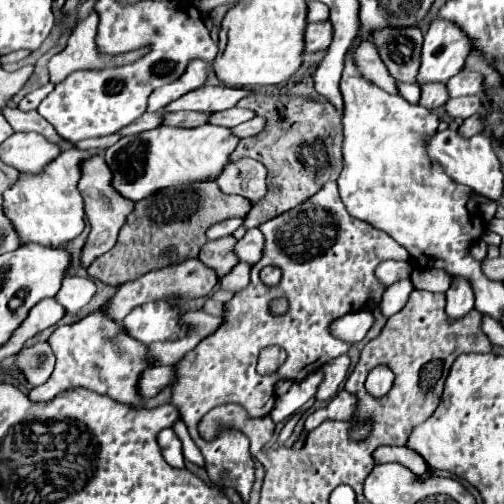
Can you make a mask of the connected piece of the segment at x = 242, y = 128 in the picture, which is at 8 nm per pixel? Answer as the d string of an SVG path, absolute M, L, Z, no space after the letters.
M254 116L252 120L242 122L242 124L234 126L234 128L230 128L230 130L232 130L232 134L236 134L238 138L248 138L248 136L254 136L256 132L260 132L260 128L264 128L264 118Z

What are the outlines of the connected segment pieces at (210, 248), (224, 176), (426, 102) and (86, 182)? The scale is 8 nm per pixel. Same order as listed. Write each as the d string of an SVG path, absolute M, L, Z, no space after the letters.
M226 236L220 240L208 240L198 254L198 260L202 264L206 264L210 270L214 270L218 276L226 276L226 272L238 264L236 256L234 256L234 244L236 238Z
M256 160L228 162L216 184L224 194L240 194L256 202L266 192L266 168Z
M424 84L418 104L428 110L434 110L434 108L444 106L446 100L448 100L448 92L444 84Z
M92 156L92 160L84 160L82 162L82 178L78 182L78 190L84 198L84 208L86 208L86 216L88 216L88 222L90 222L90 234L88 234L88 240L82 248L82 254L80 254L80 264L82 268L86 270L98 256L102 256L104 252L108 252L114 244L116 244L116 236L118 236L118 230L122 228L128 212L132 212L132 206L134 202L130 200L124 200L112 186L110 186L110 180L112 180L112 172L110 168L106 166L104 158L102 156Z

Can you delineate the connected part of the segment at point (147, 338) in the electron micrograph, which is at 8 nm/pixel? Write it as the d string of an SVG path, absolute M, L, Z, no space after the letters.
M166 300L134 308L120 324L128 336L142 344L184 336L184 330L178 324L178 308Z

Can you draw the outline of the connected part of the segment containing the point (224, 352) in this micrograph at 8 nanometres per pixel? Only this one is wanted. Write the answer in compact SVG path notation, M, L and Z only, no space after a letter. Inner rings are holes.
M332 180L306 202L282 212L258 228L264 234L264 250L260 262L252 266L250 284L236 292L232 300L224 302L220 328L174 364L170 400L200 448L210 480L236 488L244 502L248 502L254 482L254 462L248 452L250 442L242 432L232 428L218 430L216 438L206 442L198 434L198 422L202 416L222 404L238 404L250 418L268 416L276 400L276 382L304 380L332 358L350 350L350 344L336 340L328 332L328 324L336 316L362 310L368 298L380 302L384 286L374 276L376 264L380 260L410 258L406 248L396 244L386 232L350 216L338 196L336 182ZM268 264L282 268L282 280L272 288L264 286L258 278L260 270ZM276 298L288 300L288 310L284 314L272 314L270 302ZM270 344L280 346L288 358L276 372L260 376L256 372L258 354Z

